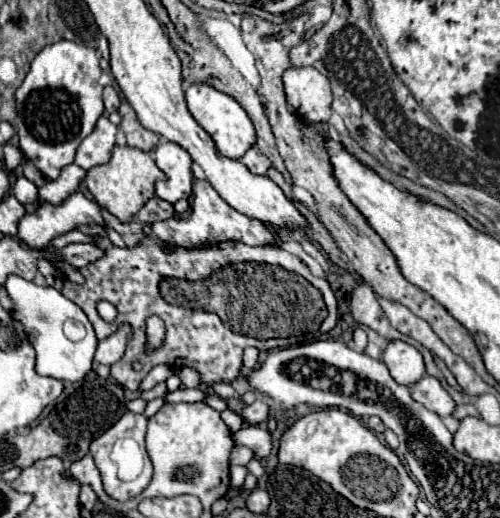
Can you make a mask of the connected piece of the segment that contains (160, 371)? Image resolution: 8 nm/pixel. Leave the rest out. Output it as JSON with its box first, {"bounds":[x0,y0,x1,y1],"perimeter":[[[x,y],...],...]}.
{"bounds":[140,364,174,390],"perimeter":[[[166,364],[154,366],[154,368],[148,372],[148,376],[142,380],[142,384],[140,384],[140,390],[150,390],[150,388],[154,388],[156,384],[160,384],[160,382],[166,382],[166,380],[168,380],[172,374],[174,374],[174,372],[172,372],[172,368],[168,368]]]}

